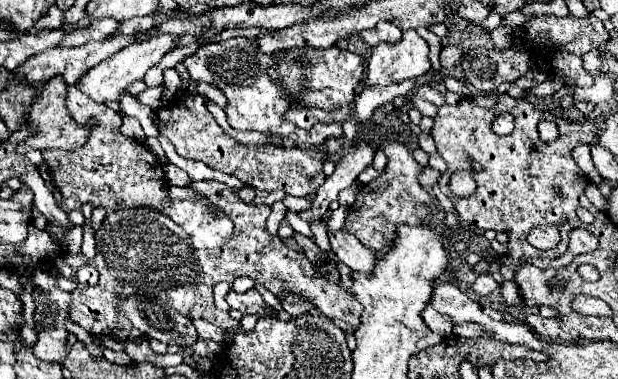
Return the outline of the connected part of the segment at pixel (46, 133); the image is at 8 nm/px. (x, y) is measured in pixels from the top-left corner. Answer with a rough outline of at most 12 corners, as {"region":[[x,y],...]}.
{"region":[[50,79],[28,109],[22,129],[32,135],[18,153],[84,145],[66,109],[68,85]]}

